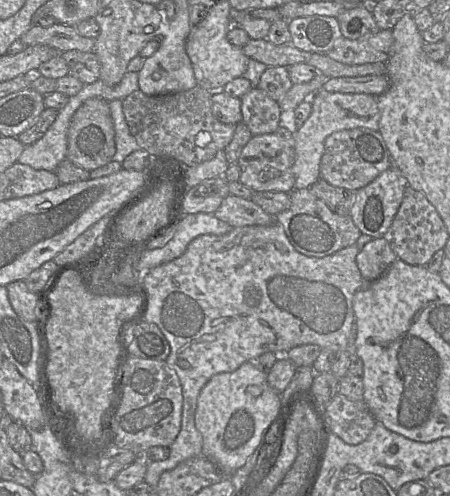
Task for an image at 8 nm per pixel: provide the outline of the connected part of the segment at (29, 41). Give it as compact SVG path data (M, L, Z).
M55 23L49 27L32 26L20 40L27 46L47 45L57 52L78 50L82 53L91 52L95 39L81 36L74 26Z

